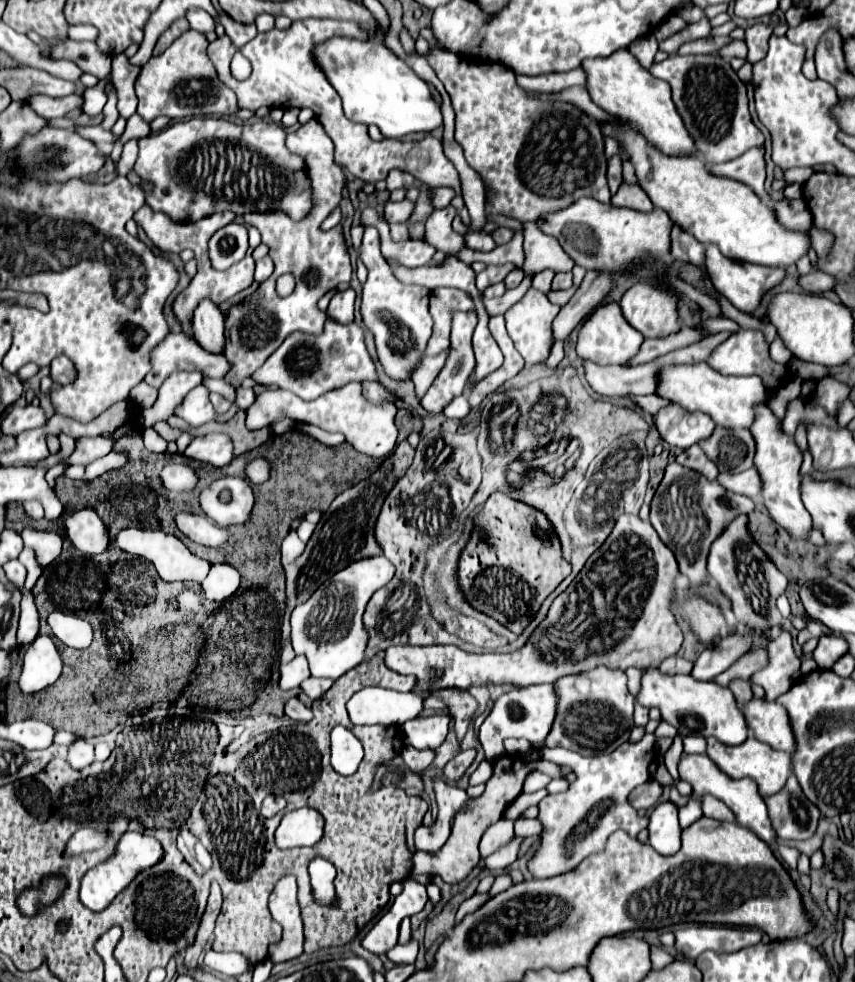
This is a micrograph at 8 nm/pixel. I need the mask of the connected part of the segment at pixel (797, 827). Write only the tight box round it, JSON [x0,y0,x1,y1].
[765,775,819,839]

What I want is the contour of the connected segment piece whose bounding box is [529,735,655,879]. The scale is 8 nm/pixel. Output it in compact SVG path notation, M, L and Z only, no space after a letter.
M645 735L639 743L623 743L611 755L583 757L567 749L541 749L541 757L559 765L569 765L577 775L577 781L569 785L569 791L559 795L547 795L539 803L539 821L543 823L541 847L529 861L529 871L537 879L555 877L575 869L587 855L603 851L609 835L617 829L637 837L647 827L647 817L639 817L629 807L627 795L641 783L649 781L649 765L655 759L655 737Z

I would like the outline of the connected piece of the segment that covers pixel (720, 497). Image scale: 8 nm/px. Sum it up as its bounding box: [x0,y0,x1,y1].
[651,463,753,587]

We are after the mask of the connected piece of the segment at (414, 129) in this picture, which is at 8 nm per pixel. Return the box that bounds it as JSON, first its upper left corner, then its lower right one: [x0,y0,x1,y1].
[311,37,443,139]

